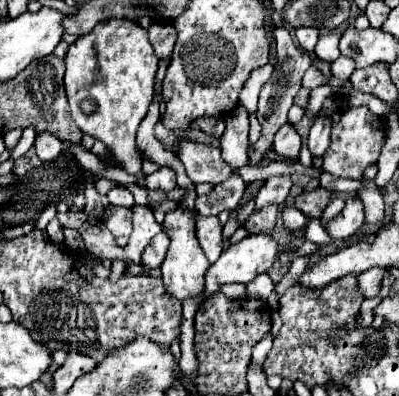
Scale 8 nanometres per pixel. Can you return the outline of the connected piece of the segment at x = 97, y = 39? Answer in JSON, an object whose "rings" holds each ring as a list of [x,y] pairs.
{"rings":[[[117,18],[99,22],[91,34],[77,38],[69,46],[65,62],[65,92],[73,122],[83,134],[107,144],[121,166],[129,174],[137,176],[135,184],[147,192],[149,208],[153,210],[155,220],[163,224],[165,214],[175,210],[179,204],[169,200],[167,192],[147,190],[147,176],[141,172],[143,156],[136,146],[137,128],[153,100],[153,80],[159,64],[159,58],[153,54],[153,46],[147,40],[147,30],[139,24]]]}

